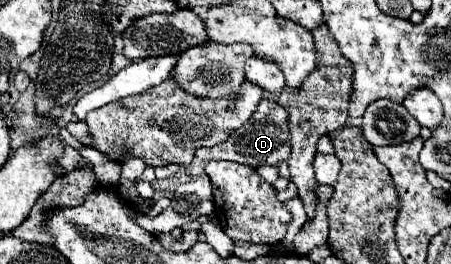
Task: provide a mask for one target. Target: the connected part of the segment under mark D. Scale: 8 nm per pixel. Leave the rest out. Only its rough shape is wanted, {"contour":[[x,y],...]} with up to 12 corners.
{"contour":[[261,99],[251,119],[203,161],[279,165],[291,155],[287,113]]}

